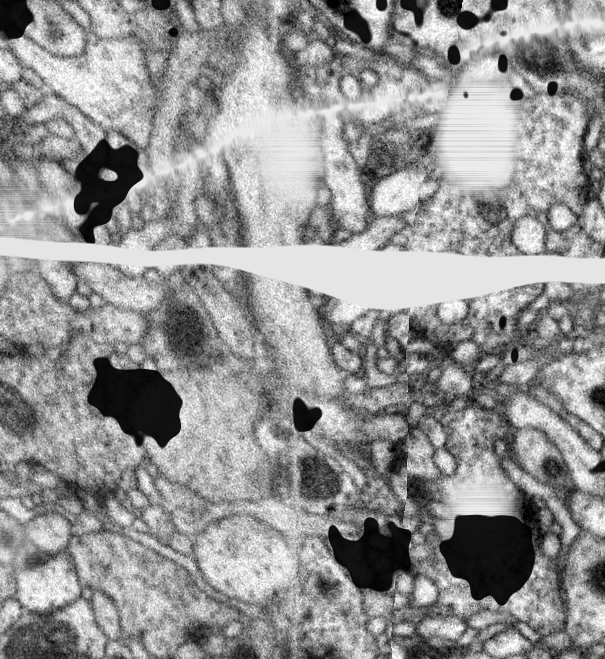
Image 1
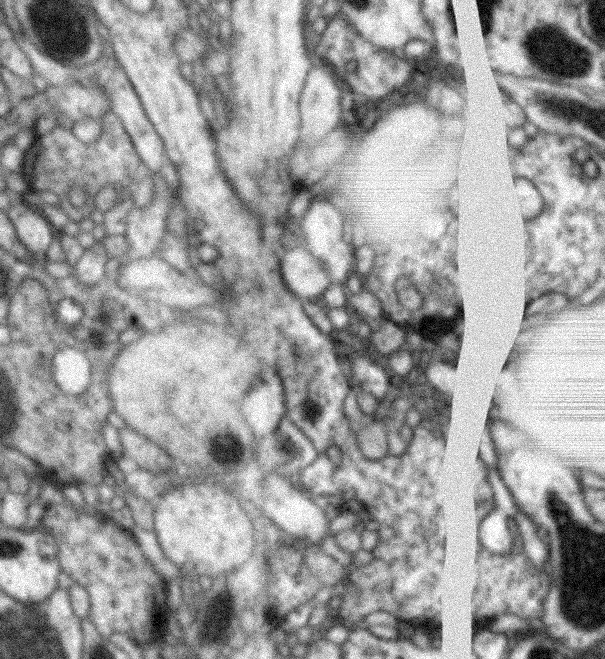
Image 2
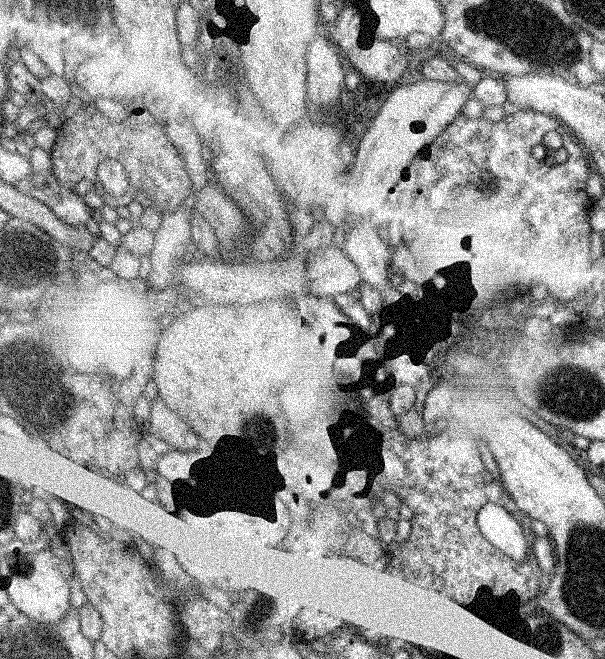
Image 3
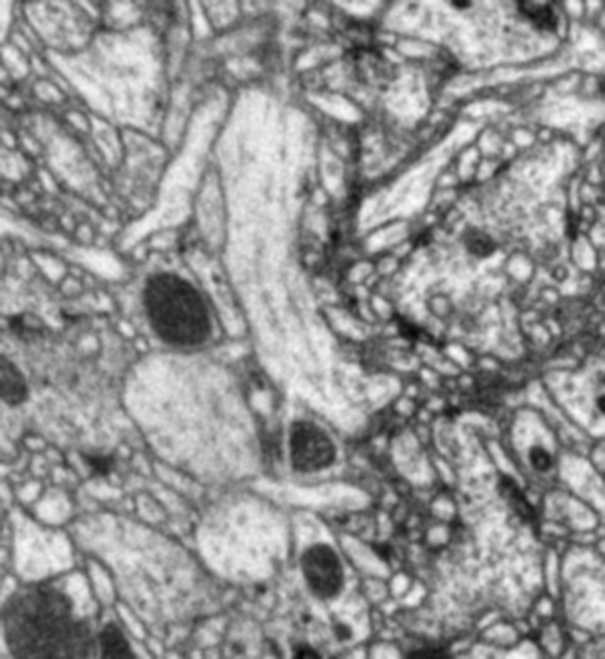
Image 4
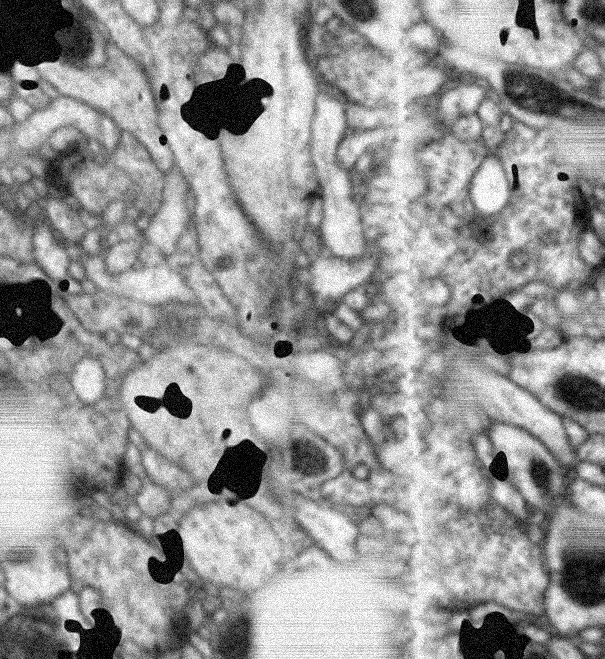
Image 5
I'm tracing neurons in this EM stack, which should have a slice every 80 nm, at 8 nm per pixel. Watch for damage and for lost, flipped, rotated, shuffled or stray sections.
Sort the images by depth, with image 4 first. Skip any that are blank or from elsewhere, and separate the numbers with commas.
4, 1, 5, 2, 3

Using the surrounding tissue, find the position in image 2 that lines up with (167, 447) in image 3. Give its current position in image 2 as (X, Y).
(135, 457)

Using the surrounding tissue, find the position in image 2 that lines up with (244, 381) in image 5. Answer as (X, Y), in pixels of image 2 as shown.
(230, 371)

